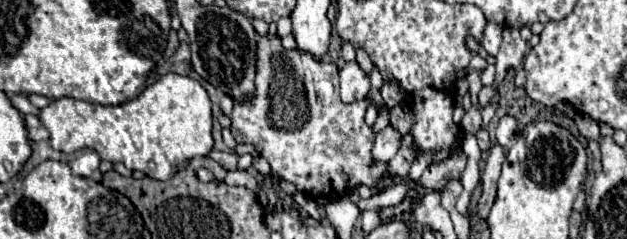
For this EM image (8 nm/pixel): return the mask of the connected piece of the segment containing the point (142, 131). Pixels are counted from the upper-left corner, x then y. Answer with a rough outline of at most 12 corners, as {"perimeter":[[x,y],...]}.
{"perimeter":[[160,77],[116,107],[62,97],[56,151],[168,181],[214,149],[198,81]]}

